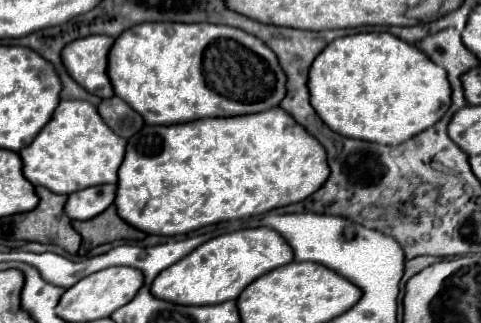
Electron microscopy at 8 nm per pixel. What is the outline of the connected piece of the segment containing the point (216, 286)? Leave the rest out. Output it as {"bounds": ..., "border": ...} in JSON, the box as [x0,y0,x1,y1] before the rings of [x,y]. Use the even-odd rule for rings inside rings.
{"bounds":[151,228,293,306],"border":[[[271,228],[239,230],[211,238],[209,242],[187,254],[187,258],[181,258],[179,262],[163,270],[151,284],[151,294],[183,306],[219,304],[235,300],[253,280],[289,262],[293,262],[293,250],[279,236],[279,232]]]}

